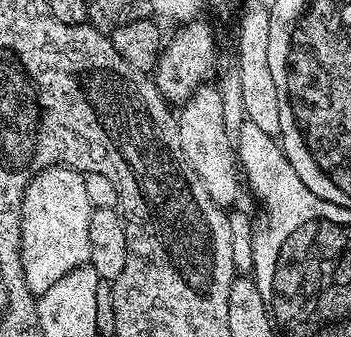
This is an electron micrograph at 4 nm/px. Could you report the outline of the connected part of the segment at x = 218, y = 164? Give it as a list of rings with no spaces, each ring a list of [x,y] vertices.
[[[215,84],[197,85],[190,100],[179,110],[178,135],[182,139],[182,151],[190,167],[194,167],[194,175],[206,187],[206,195],[214,199],[221,207],[229,207],[240,197],[242,174],[236,159],[233,138],[226,131],[226,122],[222,120],[222,95]]]

